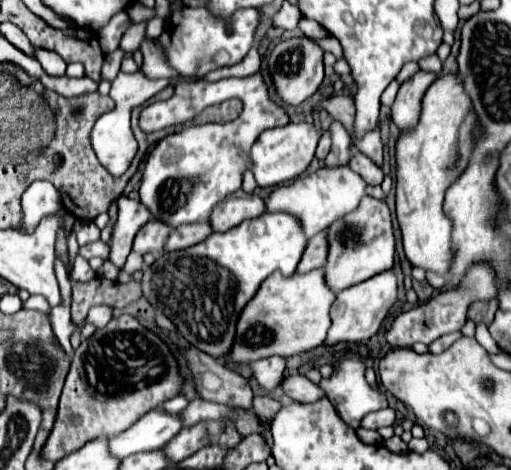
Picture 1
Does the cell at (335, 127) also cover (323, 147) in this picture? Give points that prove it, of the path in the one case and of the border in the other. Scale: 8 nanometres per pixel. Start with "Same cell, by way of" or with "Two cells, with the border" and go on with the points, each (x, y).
Two cells, with the border (324, 165), (325, 159), (327, 158), (327, 155), (329, 155), (329, 151), (331, 151), (331, 135), (329, 135), (329, 130), (326, 127)

